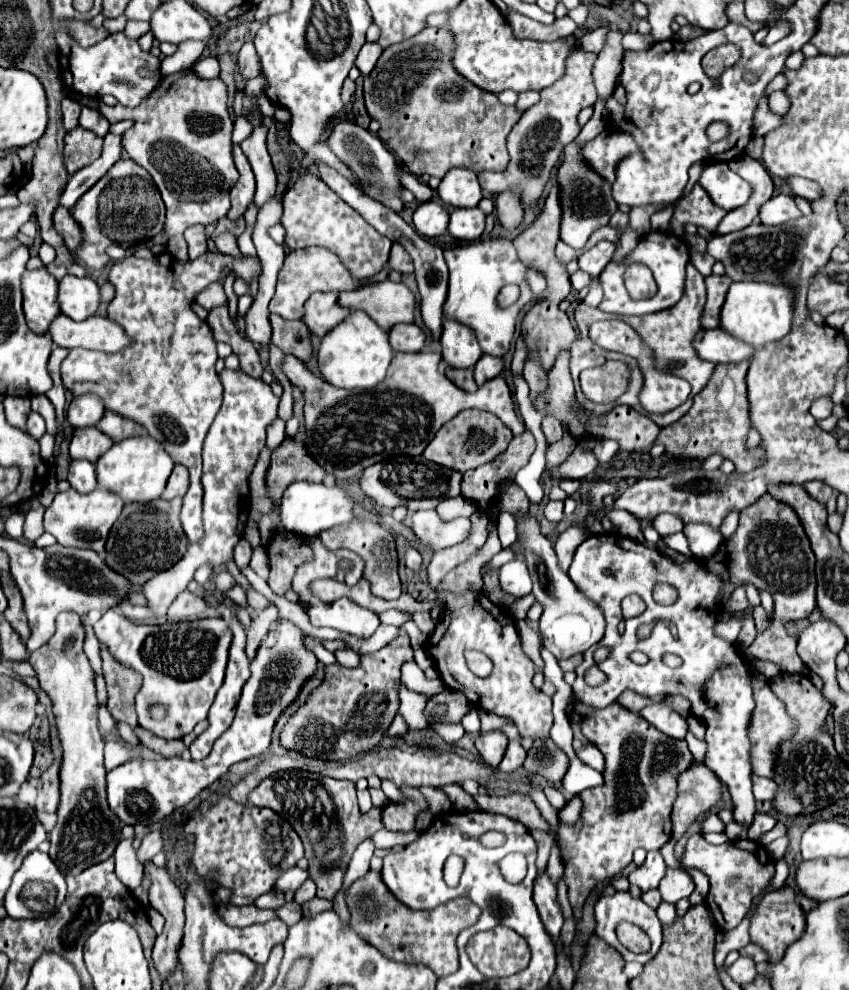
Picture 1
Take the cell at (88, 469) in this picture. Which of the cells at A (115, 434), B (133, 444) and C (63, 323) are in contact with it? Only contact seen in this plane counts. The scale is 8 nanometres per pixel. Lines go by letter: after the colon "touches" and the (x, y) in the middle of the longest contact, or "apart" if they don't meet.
A: apart
B: touches (96, 475)
C: apart

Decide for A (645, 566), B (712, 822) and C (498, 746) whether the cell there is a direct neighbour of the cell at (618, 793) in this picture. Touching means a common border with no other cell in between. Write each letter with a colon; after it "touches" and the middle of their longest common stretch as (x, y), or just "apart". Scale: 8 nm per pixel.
A: touches (590, 706)
B: apart
C: apart

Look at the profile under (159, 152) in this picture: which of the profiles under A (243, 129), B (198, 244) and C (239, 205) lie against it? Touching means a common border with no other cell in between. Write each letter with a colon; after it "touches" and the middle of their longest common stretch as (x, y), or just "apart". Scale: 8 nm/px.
A: touches (232, 130)
B: touches (194, 224)
C: touches (235, 181)

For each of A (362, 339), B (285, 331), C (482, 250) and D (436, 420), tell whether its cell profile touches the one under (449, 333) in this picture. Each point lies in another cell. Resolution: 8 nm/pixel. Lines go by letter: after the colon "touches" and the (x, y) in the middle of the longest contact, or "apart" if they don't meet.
A: apart
B: apart
C: touches (468, 327)
D: touches (440, 355)

